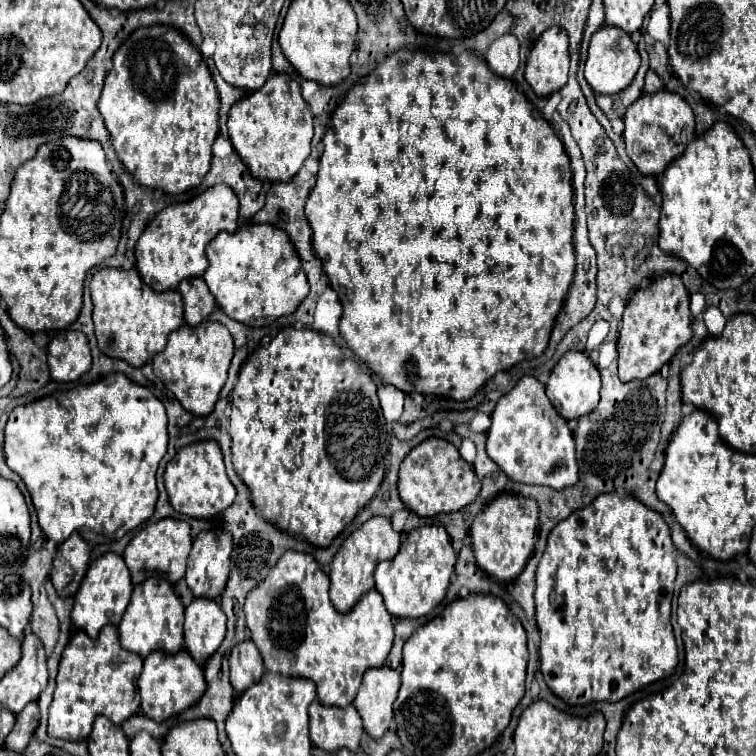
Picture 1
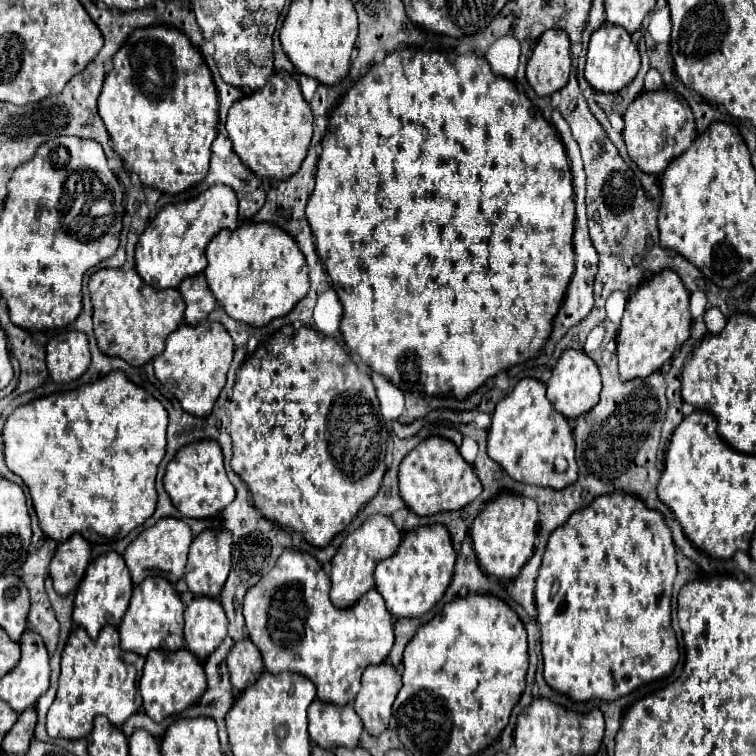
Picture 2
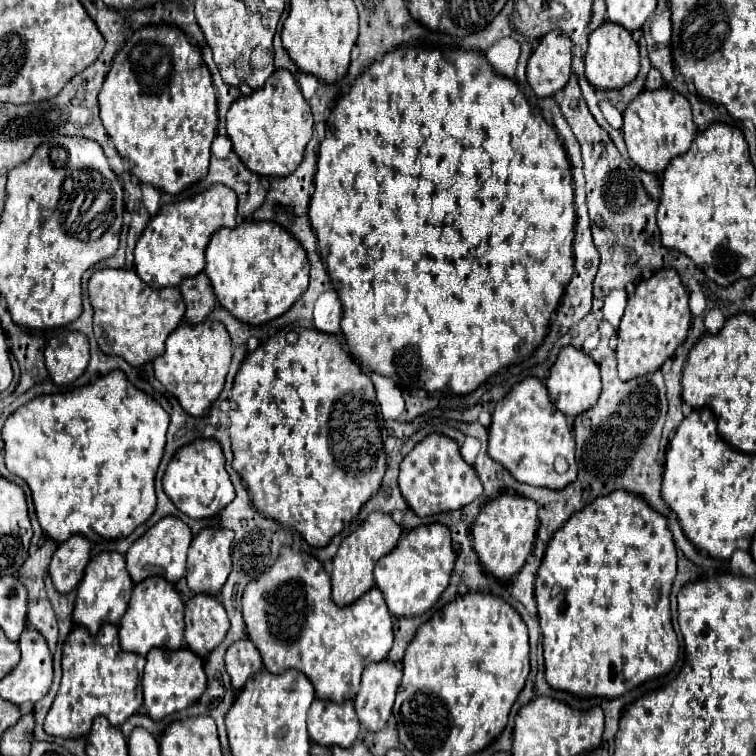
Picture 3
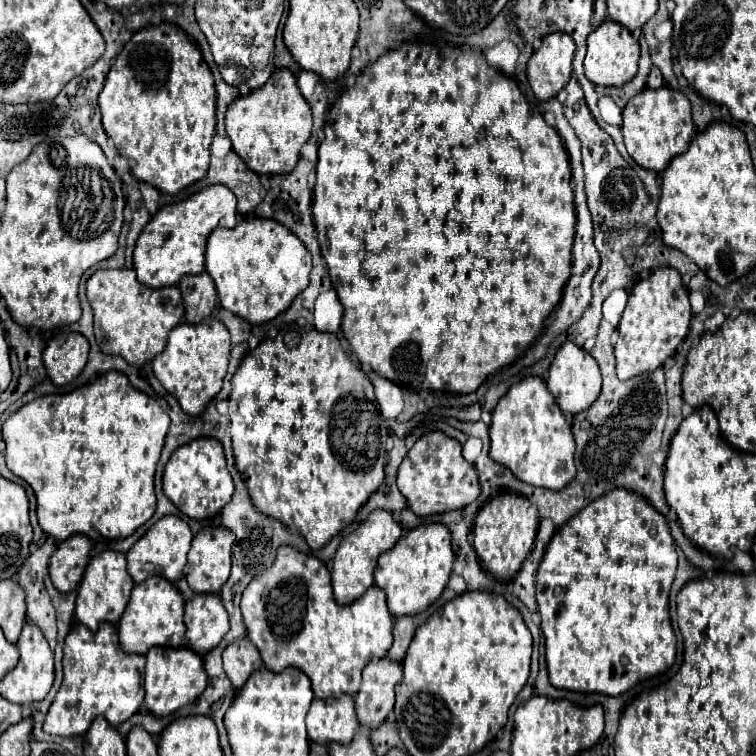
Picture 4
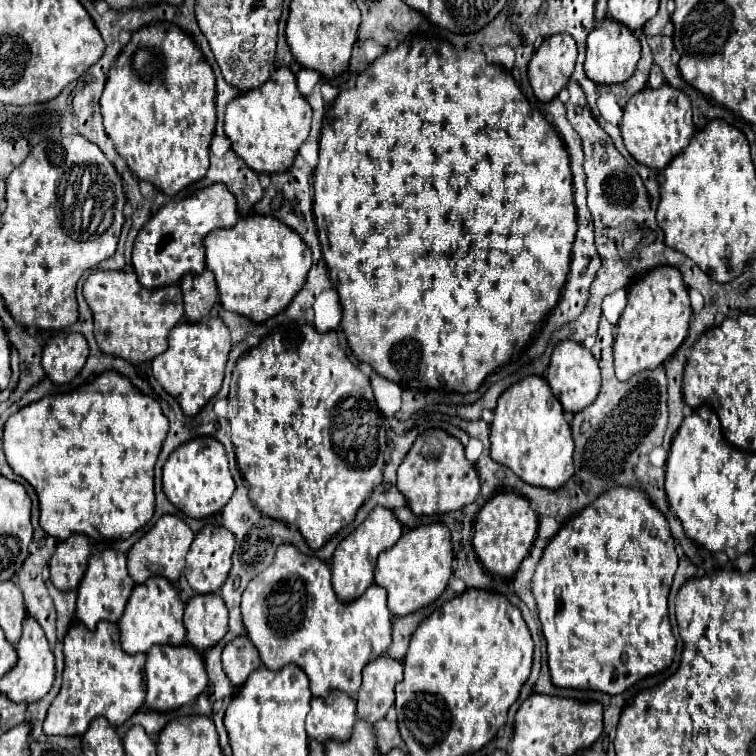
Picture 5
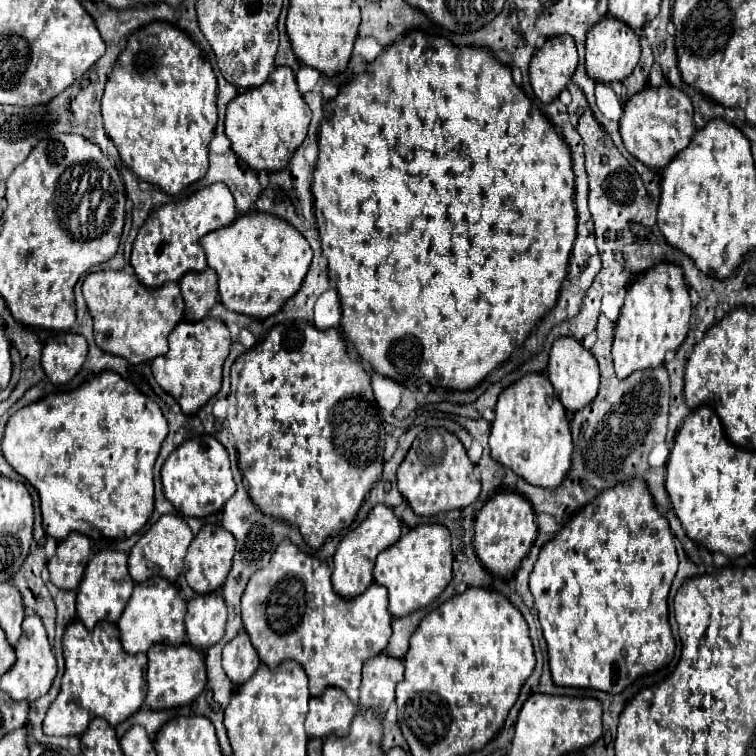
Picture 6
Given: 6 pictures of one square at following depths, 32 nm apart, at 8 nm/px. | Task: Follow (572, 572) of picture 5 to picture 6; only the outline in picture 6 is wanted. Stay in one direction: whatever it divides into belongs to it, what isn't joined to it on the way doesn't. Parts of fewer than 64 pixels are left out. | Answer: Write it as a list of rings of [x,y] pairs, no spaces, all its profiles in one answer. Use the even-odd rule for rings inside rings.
[[[638,478],[624,480],[624,484],[616,484],[616,488],[608,488],[608,492],[600,492],[600,496],[596,496],[596,500],[592,500],[592,504],[586,504],[580,512],[576,512],[560,528],[560,532],[542,546],[538,562],[534,564],[534,570],[530,576],[530,590],[534,594],[534,606],[538,610],[542,632],[544,632],[544,638],[548,644],[548,658],[550,658],[550,670],[552,670],[554,684],[574,686],[574,688],[596,688],[596,690],[616,694],[616,692],[622,692],[628,684],[632,684],[638,676],[664,668],[672,660],[674,648],[676,648],[672,630],[668,624],[668,604],[666,604],[676,568],[678,568],[678,556],[676,556],[676,548],[674,548],[672,530],[668,526],[668,520],[658,512],[656,502],[654,502],[646,482],[642,482]]]

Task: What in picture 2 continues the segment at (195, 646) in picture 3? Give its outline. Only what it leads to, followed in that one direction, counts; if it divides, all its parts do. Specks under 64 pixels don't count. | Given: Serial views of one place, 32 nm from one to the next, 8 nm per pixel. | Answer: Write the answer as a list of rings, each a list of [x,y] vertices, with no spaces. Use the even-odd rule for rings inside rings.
[[[194,596],[184,612],[184,640],[186,648],[204,662],[224,640],[228,630],[228,618],[216,598]]]

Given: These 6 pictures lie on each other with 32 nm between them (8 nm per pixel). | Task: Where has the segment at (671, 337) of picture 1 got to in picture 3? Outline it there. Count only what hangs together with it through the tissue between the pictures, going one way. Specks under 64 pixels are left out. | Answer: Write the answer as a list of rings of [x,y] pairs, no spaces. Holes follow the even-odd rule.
[[[662,268],[648,280],[642,280],[634,288],[634,296],[628,298],[628,306],[618,328],[616,358],[620,380],[632,380],[636,376],[644,376],[662,368],[664,360],[670,358],[678,344],[686,340],[690,322],[692,314],[688,306],[688,290],[682,286],[680,276],[674,268]]]

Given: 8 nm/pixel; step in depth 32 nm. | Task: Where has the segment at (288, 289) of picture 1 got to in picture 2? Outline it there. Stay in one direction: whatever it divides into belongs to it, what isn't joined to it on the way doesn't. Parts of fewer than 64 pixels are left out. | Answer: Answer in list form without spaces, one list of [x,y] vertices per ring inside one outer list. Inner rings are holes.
[[[246,222],[236,230],[220,230],[206,248],[208,266],[204,270],[208,286],[220,306],[234,318],[250,326],[264,326],[288,314],[308,292],[308,266],[296,240],[274,224]]]

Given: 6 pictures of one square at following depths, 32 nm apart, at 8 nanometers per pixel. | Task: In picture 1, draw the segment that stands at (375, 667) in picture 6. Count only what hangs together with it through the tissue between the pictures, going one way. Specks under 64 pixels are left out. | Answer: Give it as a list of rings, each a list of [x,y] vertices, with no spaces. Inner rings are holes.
[[[386,664],[380,668],[368,668],[362,678],[362,686],[354,700],[354,708],[364,720],[364,730],[372,738],[380,738],[392,720],[392,704],[400,690],[400,674]]]

